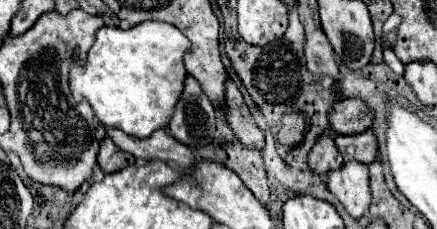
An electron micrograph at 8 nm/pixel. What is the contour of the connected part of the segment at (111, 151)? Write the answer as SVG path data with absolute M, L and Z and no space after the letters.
M108 136L100 144L100 154L98 154L98 164L104 174L114 174L120 172L126 166L134 164L134 156L120 150Z

